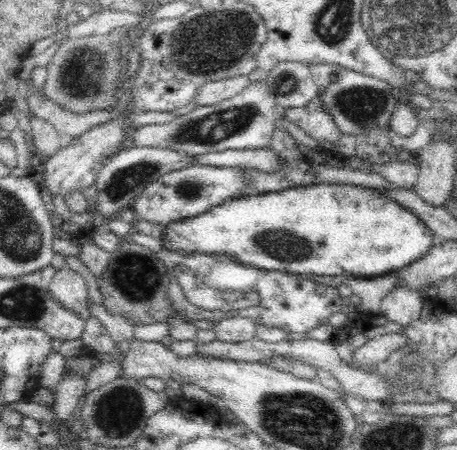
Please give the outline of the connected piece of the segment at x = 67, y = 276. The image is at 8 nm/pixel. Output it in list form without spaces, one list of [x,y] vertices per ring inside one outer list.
[[[69,267],[57,270],[50,283],[50,290],[63,307],[76,311],[84,320],[90,316],[87,310],[87,286],[81,274]]]

